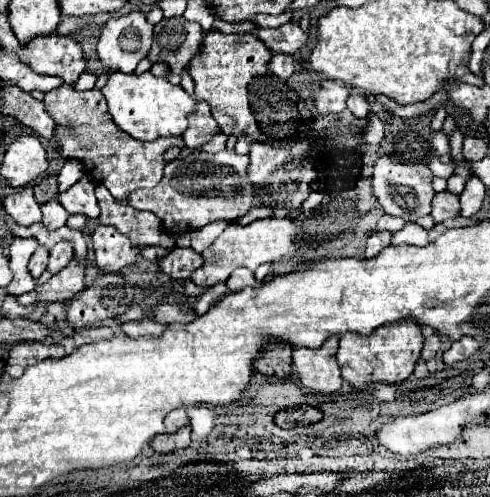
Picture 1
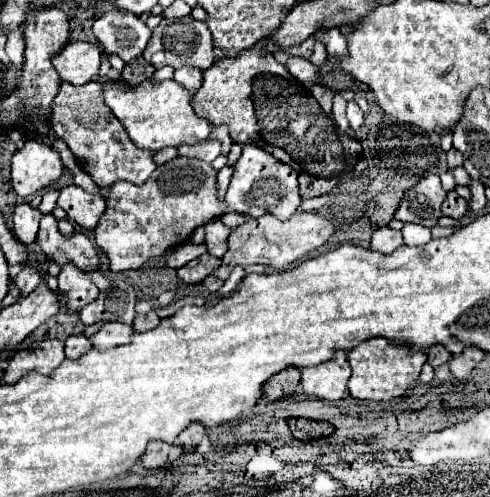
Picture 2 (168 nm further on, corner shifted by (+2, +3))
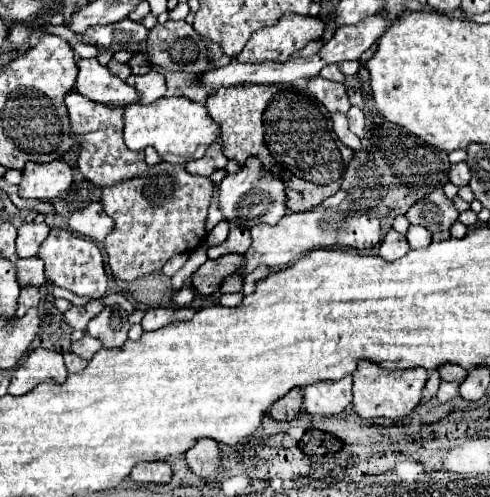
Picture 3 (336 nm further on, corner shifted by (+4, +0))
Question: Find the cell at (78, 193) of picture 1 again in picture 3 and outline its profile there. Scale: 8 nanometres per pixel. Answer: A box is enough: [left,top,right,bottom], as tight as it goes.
[68,203,114,243]

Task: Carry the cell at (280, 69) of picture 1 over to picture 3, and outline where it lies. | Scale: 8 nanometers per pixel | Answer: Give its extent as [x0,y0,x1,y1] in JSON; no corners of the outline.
[308,77,350,113]

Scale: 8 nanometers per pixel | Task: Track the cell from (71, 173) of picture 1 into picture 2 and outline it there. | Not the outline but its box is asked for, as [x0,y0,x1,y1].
[38,190,58,214]

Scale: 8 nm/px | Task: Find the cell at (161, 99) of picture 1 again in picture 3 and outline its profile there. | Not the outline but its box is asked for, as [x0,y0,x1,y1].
[124,97,220,165]

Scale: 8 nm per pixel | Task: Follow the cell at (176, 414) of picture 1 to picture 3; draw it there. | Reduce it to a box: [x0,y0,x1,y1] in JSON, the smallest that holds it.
[184,439,220,479]

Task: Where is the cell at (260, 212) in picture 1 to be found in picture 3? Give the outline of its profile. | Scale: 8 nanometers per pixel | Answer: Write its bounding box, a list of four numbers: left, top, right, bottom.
[206,221,230,247]

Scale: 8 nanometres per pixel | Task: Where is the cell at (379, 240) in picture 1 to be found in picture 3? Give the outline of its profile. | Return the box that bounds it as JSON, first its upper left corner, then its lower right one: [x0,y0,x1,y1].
[378,229,410,261]

